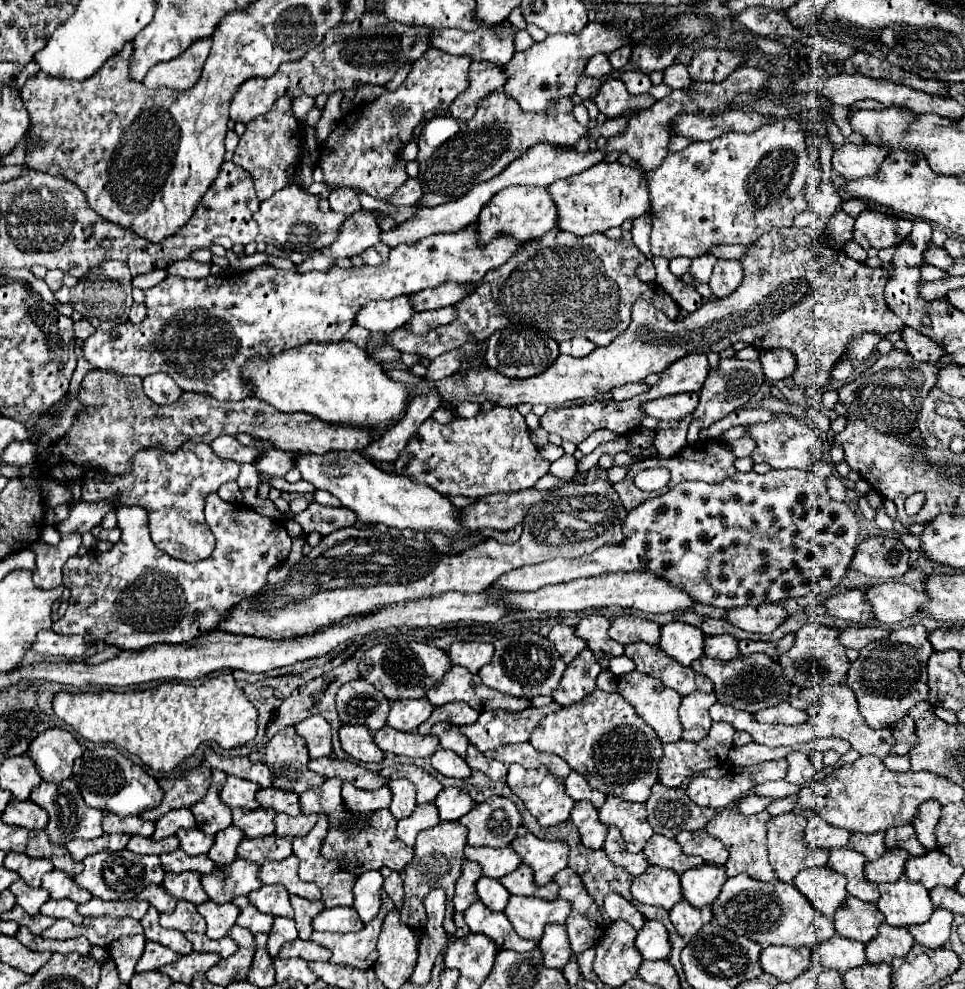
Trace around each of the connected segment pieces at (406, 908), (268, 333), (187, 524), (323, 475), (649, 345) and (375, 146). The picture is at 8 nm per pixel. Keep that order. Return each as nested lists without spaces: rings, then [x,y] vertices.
[[[440,822],[438,826],[430,830],[422,830],[414,844],[414,858],[404,866],[404,904],[400,910],[402,924],[410,928],[424,928],[426,924],[426,910],[424,910],[424,898],[432,888],[442,888],[446,892],[446,920],[444,928],[448,934],[456,932],[454,926],[454,886],[456,880],[462,874],[462,860],[464,860],[464,846],[466,846],[466,834],[468,830],[458,822]]]
[[[472,224],[470,228],[462,230],[462,232],[456,232],[456,234],[444,234],[444,236],[428,236],[426,240],[420,240],[418,244],[414,246],[408,246],[408,244],[402,244],[402,248],[394,248],[390,250],[390,258],[386,260],[386,264],[380,264],[380,266],[360,266],[360,268],[350,268],[350,270],[344,270],[344,268],[332,268],[330,272],[306,272],[306,274],[298,274],[298,272],[288,272],[288,270],[276,270],[272,266],[258,266],[254,268],[252,272],[244,272],[244,274],[228,274],[228,276],[208,276],[206,280],[182,280],[178,276],[166,276],[160,284],[156,284],[154,288],[148,288],[144,290],[146,294],[146,306],[148,306],[148,316],[142,324],[134,326],[134,324],[118,324],[116,328],[108,330],[108,332],[96,332],[92,334],[88,340],[84,340],[84,358],[92,364],[94,370],[106,370],[110,374],[116,374],[116,376],[140,376],[140,378],[146,378],[150,374],[156,374],[156,372],[166,372],[184,392],[200,392],[200,394],[206,394],[206,396],[214,396],[216,400],[242,400],[242,398],[248,398],[250,396],[250,388],[242,382],[242,364],[250,358],[250,356],[274,356],[286,348],[294,348],[298,344],[306,344],[306,342],[338,342],[338,340],[344,340],[346,332],[352,328],[352,322],[354,322],[354,312],[358,312],[358,308],[366,306],[370,300],[390,300],[390,298],[396,298],[396,296],[402,296],[402,294],[414,294],[414,292],[420,292],[424,288],[434,288],[434,286],[440,286],[444,282],[480,282],[482,276],[490,270],[490,268],[498,268],[502,266],[516,250],[518,250],[518,240],[510,240],[510,236],[500,236],[500,238],[494,238],[490,244],[478,244],[478,236],[476,236],[476,224]]]
[[[182,444],[172,454],[162,450],[138,452],[138,456],[134,456],[132,470],[126,476],[90,476],[90,480],[86,480],[82,486],[82,500],[94,502],[94,500],[106,500],[106,496],[114,496],[114,500],[118,500],[118,506],[134,504],[148,510],[150,538],[156,544],[156,548],[160,548],[172,558],[184,562],[198,562],[208,558],[214,550],[214,536],[208,524],[204,522],[204,512],[202,512],[204,498],[210,492],[216,492],[224,482],[234,482],[236,478],[238,478],[238,464],[234,464],[232,460],[218,460],[218,456],[210,452],[208,444]]]
[[[328,452],[328,454],[298,454],[294,456],[294,464],[296,468],[300,470],[302,474],[302,480],[306,482],[312,482],[318,490],[326,490],[330,494],[334,494],[342,506],[354,510],[358,514],[358,520],[366,520],[366,522],[380,522],[380,524],[386,524],[390,528],[398,528],[398,530],[404,530],[404,528],[414,528],[414,530],[440,530],[444,532],[446,536],[456,536],[454,540],[454,546],[458,550],[464,550],[468,546],[474,546],[478,542],[482,542],[482,536],[470,536],[466,538],[464,534],[468,534],[460,524],[458,524],[458,514],[456,514],[456,508],[448,502],[446,496],[434,492],[432,488],[424,488],[422,484],[414,484],[412,480],[404,478],[404,476],[398,476],[398,474],[390,474],[390,472],[384,472],[380,468],[376,468],[370,460],[362,458],[360,452]]]
[[[816,220],[810,228],[774,228],[774,232],[760,236],[756,246],[740,258],[744,280],[742,284],[730,294],[728,298],[714,298],[702,304],[696,312],[688,314],[682,320],[668,320],[660,310],[646,304],[644,300],[638,300],[632,308],[632,322],[626,332],[622,332],[610,346],[596,348],[590,356],[584,358],[572,358],[560,354],[558,360],[546,368],[546,372],[526,378],[526,380],[514,380],[506,378],[500,372],[488,368],[486,364],[482,368],[470,368],[466,374],[452,374],[434,384],[440,400],[444,404],[456,406],[460,402],[494,402],[498,406],[518,406],[518,404],[566,404],[570,400],[596,400],[602,394],[610,392],[614,386],[622,386],[626,382],[640,382],[650,374],[662,372],[670,362],[684,358],[686,354],[706,354],[710,350],[720,352],[728,346],[732,346],[736,340],[742,340],[758,350],[768,348],[788,348],[796,354],[798,366],[792,376],[792,380],[802,386],[824,386],[830,380],[832,366],[840,360],[840,356],[846,352],[848,344],[866,334],[876,332],[880,336],[882,328],[878,328],[876,314],[868,314],[876,308],[876,292],[878,292],[878,278],[874,278],[874,272],[870,266],[860,264],[852,258],[844,258],[844,250],[830,248],[824,238],[820,236],[824,230],[824,222]]]
[[[430,48],[414,62],[408,78],[398,90],[384,92],[374,102],[354,106],[346,112],[320,146],[318,166],[324,172],[324,182],[332,188],[352,188],[388,202],[396,188],[408,180],[406,162],[400,154],[412,140],[412,130],[420,124],[422,116],[448,110],[454,98],[466,90],[468,68],[470,58],[446,56]]]

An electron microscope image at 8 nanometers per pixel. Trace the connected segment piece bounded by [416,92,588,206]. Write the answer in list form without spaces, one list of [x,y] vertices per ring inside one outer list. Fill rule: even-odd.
[[[494,92],[488,100],[482,100],[478,112],[468,122],[458,122],[452,116],[436,116],[424,124],[418,138],[418,164],[420,184],[426,188],[426,196],[420,206],[438,206],[466,194],[472,186],[498,176],[510,162],[522,156],[536,142],[570,144],[574,146],[580,136],[588,132],[574,120],[572,100],[554,104],[550,112],[528,114],[518,108],[516,100],[510,100],[504,92]]]

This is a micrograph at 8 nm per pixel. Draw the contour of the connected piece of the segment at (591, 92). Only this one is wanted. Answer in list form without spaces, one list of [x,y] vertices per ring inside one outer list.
[[[584,76],[578,86],[576,86],[576,94],[582,98],[582,100],[592,100],[596,94],[598,94],[598,88],[602,86],[602,78],[588,78]]]

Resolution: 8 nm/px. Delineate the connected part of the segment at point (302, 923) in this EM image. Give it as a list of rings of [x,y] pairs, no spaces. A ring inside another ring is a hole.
[[[290,896],[290,904],[294,908],[294,920],[296,920],[296,928],[302,940],[308,940],[312,934],[312,920],[324,910],[324,902],[322,900],[306,900],[300,896]]]

